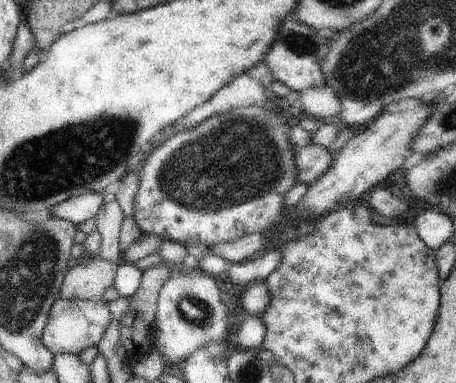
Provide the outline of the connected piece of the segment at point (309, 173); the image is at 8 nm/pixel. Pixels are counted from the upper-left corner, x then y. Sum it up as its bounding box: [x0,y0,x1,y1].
[295,144,335,183]

